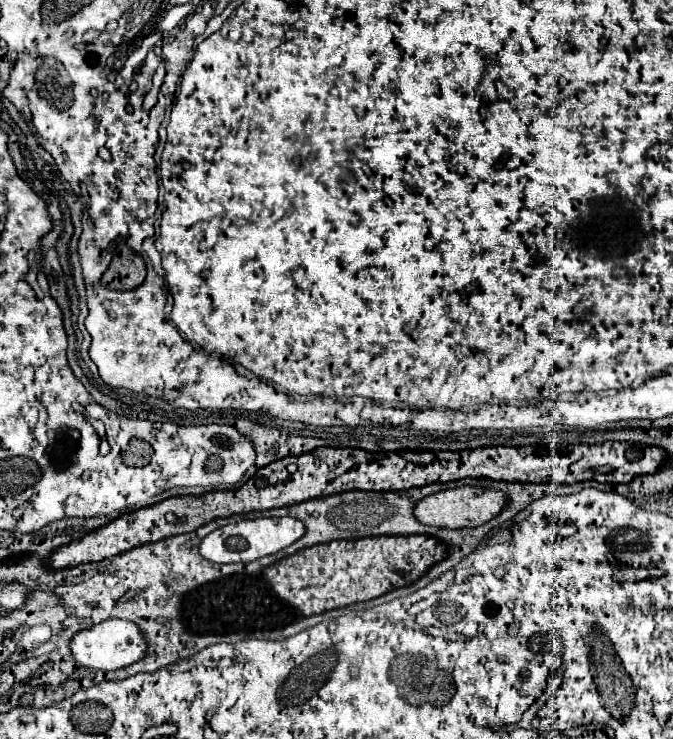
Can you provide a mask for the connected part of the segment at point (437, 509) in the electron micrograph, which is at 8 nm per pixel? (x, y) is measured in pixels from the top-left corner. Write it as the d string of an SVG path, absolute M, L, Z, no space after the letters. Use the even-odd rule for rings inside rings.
M463 485L463 487L439 491L439 493L433 493L425 499L421 499L421 503L415 505L415 515L425 525L447 527L447 529L463 529L463 527L479 527L479 525L491 521L505 507L507 507L507 495L503 491Z

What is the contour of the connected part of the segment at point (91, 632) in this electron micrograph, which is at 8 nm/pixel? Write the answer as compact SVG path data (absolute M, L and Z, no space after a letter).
M107 619L105 623L79 631L71 641L71 652L75 661L85 667L99 669L99 671L117 671L141 661L147 655L147 641L141 629L133 621Z

